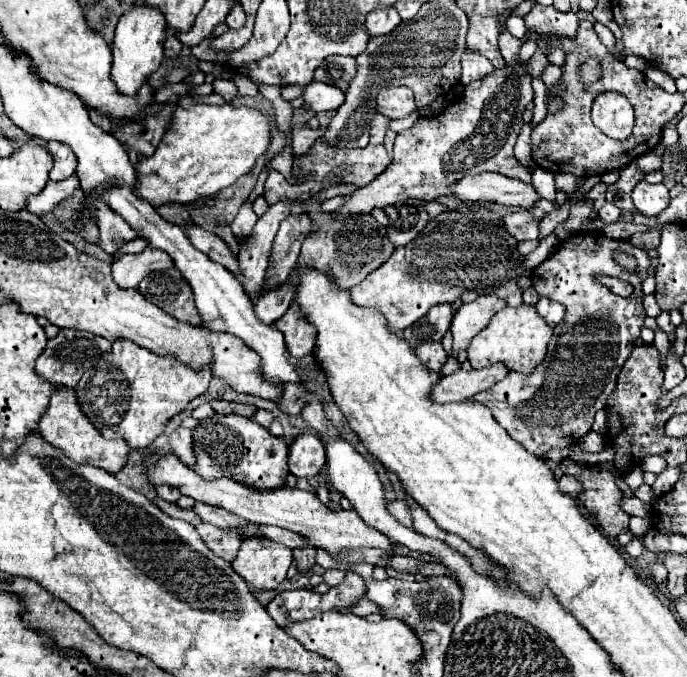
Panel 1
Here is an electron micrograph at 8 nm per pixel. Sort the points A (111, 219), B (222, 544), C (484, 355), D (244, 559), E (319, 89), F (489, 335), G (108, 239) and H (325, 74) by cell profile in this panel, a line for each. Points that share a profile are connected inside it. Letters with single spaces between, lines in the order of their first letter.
A G
B
C F
D
E
H

